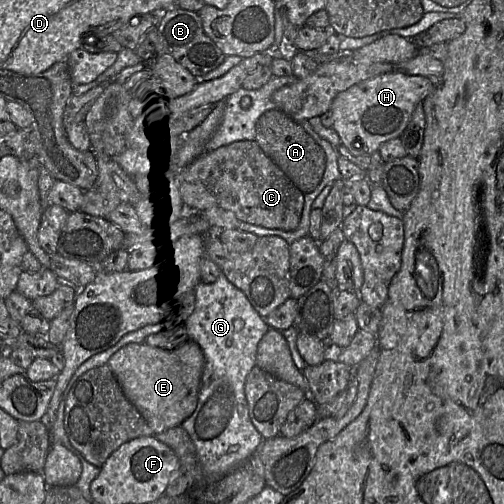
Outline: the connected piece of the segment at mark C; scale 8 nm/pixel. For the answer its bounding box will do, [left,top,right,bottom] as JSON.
[180,140,304,231]

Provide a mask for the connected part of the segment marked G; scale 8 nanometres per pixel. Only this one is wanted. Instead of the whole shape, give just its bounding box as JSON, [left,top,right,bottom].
[181,273,271,484]

